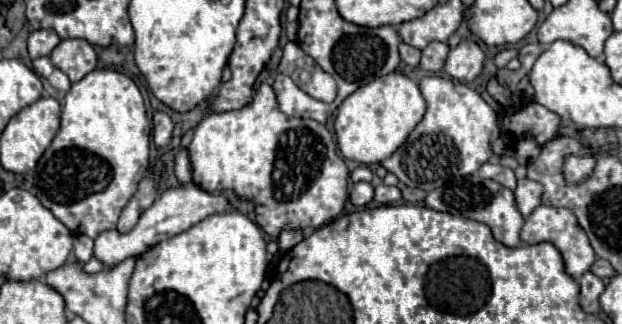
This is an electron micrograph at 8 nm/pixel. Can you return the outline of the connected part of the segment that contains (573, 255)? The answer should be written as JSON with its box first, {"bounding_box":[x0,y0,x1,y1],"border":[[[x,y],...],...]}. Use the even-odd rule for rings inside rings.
{"bounding_box":[521,206,595,280],"border":[[[537,206],[527,218],[525,218],[525,224],[521,228],[521,240],[525,244],[537,244],[537,242],[551,242],[559,248],[559,252],[563,254],[563,260],[565,260],[565,272],[569,276],[573,276],[575,280],[581,278],[589,268],[591,264],[595,262],[595,252],[589,244],[589,238],[585,234],[585,230],[579,226],[575,214],[567,208],[557,208],[557,206]]]}

